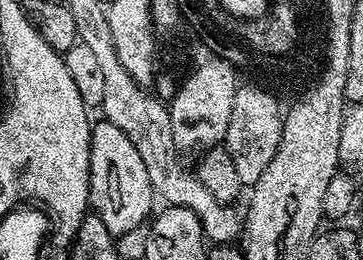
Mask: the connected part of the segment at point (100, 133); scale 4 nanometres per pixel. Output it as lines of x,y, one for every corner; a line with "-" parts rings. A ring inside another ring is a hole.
105,119
99,122
90,130
90,205
104,219
104,227
110,233
127,233
147,224
150,208
156,205
154,188
148,183
148,171
136,147
132,147
132,139
112,122

